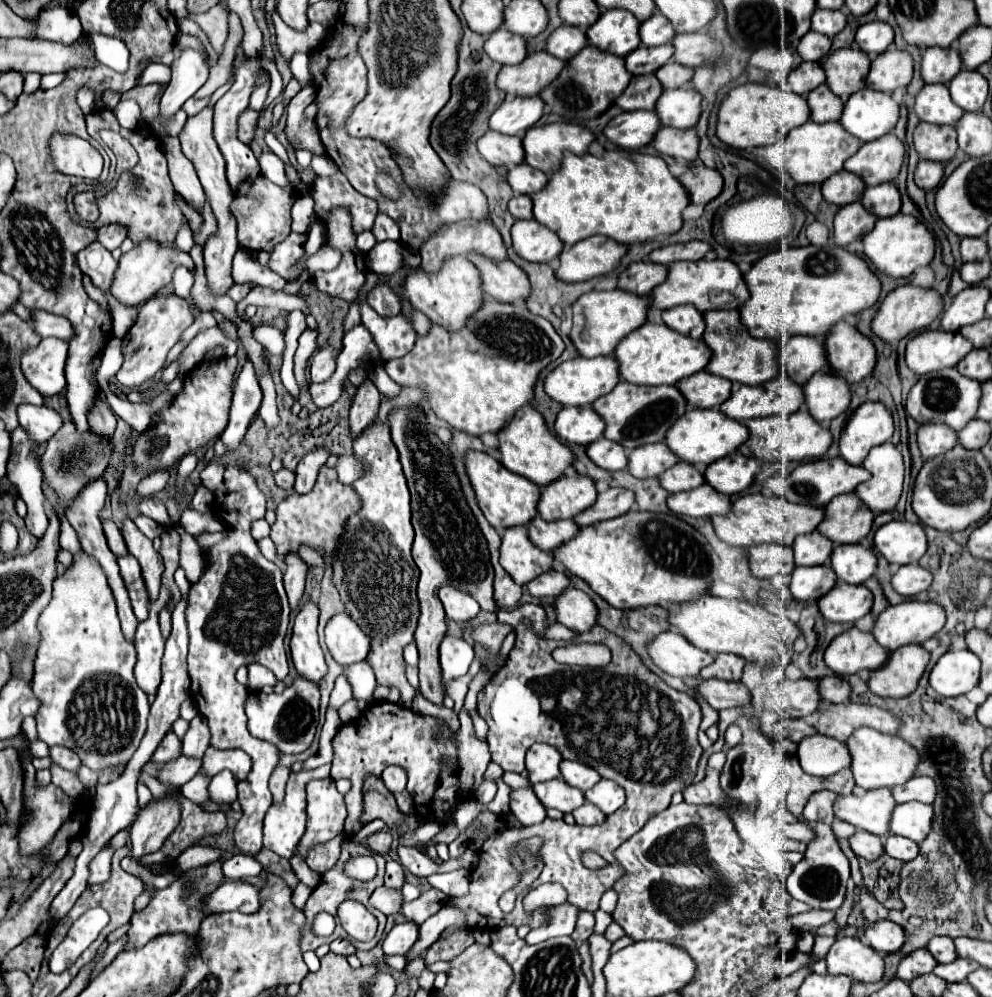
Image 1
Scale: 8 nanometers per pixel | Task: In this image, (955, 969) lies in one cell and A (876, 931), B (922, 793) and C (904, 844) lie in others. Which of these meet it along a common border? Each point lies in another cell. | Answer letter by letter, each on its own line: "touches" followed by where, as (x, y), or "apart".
A: apart
B: apart
C: apart

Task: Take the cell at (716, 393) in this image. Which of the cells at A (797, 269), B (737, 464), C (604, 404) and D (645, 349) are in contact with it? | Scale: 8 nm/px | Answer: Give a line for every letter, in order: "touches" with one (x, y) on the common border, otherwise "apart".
A: apart
B: apart
C: touches (682, 395)
D: touches (690, 375)

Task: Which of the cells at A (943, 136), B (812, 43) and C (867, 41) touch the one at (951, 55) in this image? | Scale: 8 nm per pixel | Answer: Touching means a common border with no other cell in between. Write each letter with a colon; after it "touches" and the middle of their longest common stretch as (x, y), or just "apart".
A: apart
B: apart
C: apart

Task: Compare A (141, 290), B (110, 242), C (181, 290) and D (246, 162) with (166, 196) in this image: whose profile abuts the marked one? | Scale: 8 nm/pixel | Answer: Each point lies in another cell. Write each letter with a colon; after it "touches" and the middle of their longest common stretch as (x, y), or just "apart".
A: touches (154, 241)
B: touches (112, 223)
C: apart
D: apart

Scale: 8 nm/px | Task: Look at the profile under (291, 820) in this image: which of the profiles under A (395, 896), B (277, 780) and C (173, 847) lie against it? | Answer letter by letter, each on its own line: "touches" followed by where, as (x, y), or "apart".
A: apart
B: touches (284, 789)
C: apart

